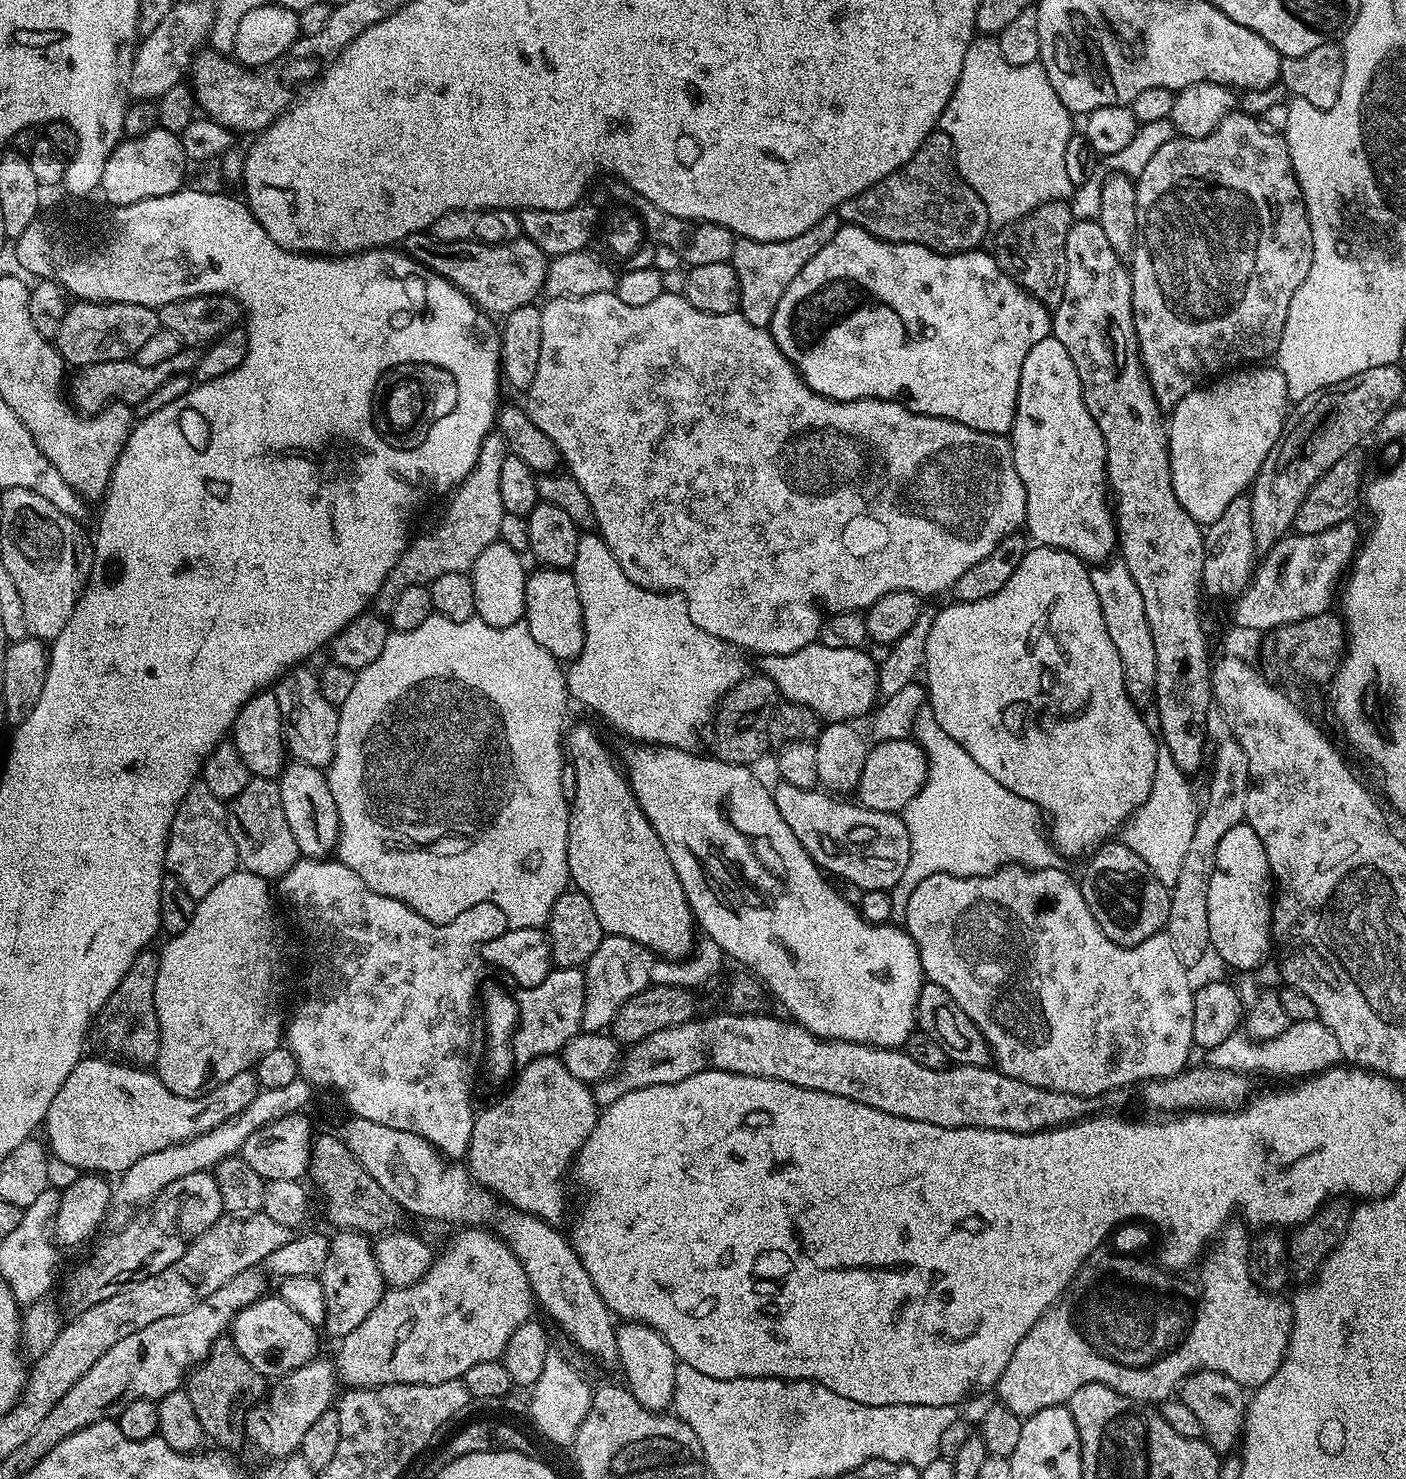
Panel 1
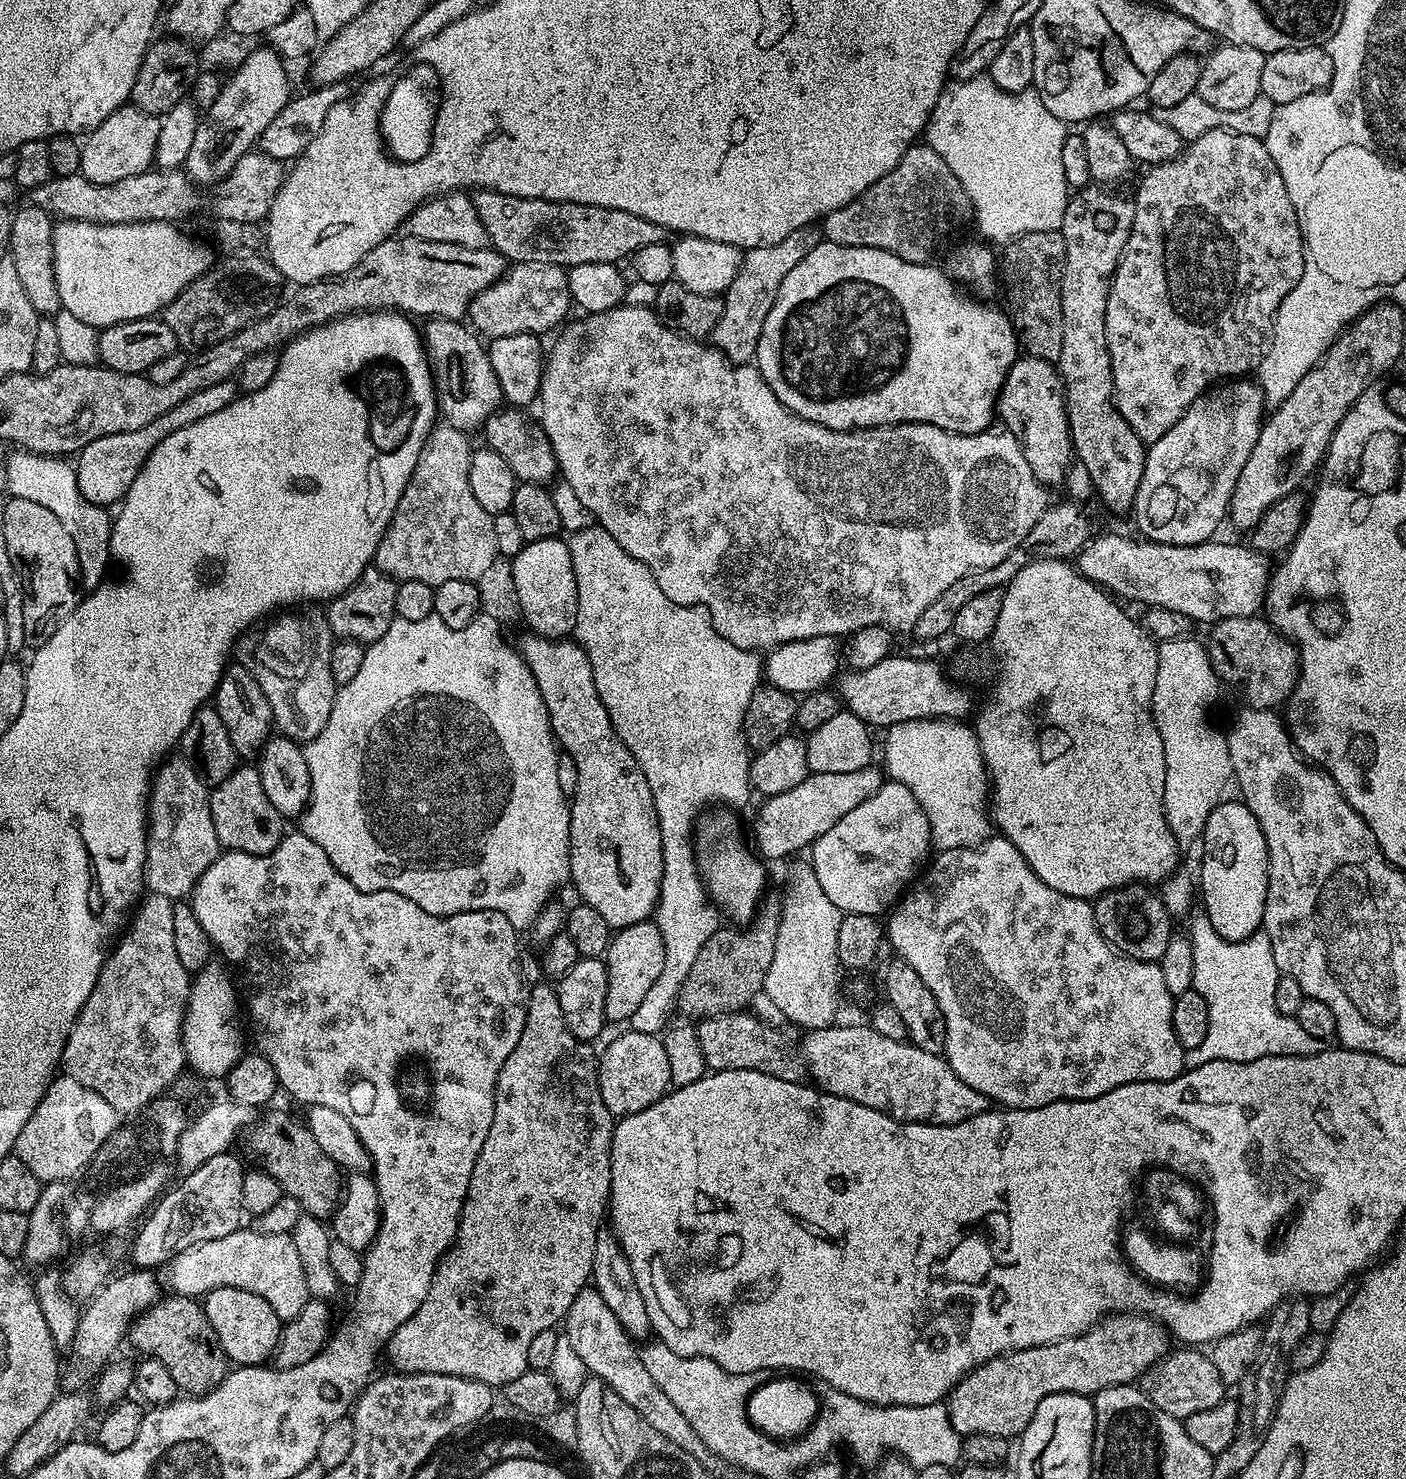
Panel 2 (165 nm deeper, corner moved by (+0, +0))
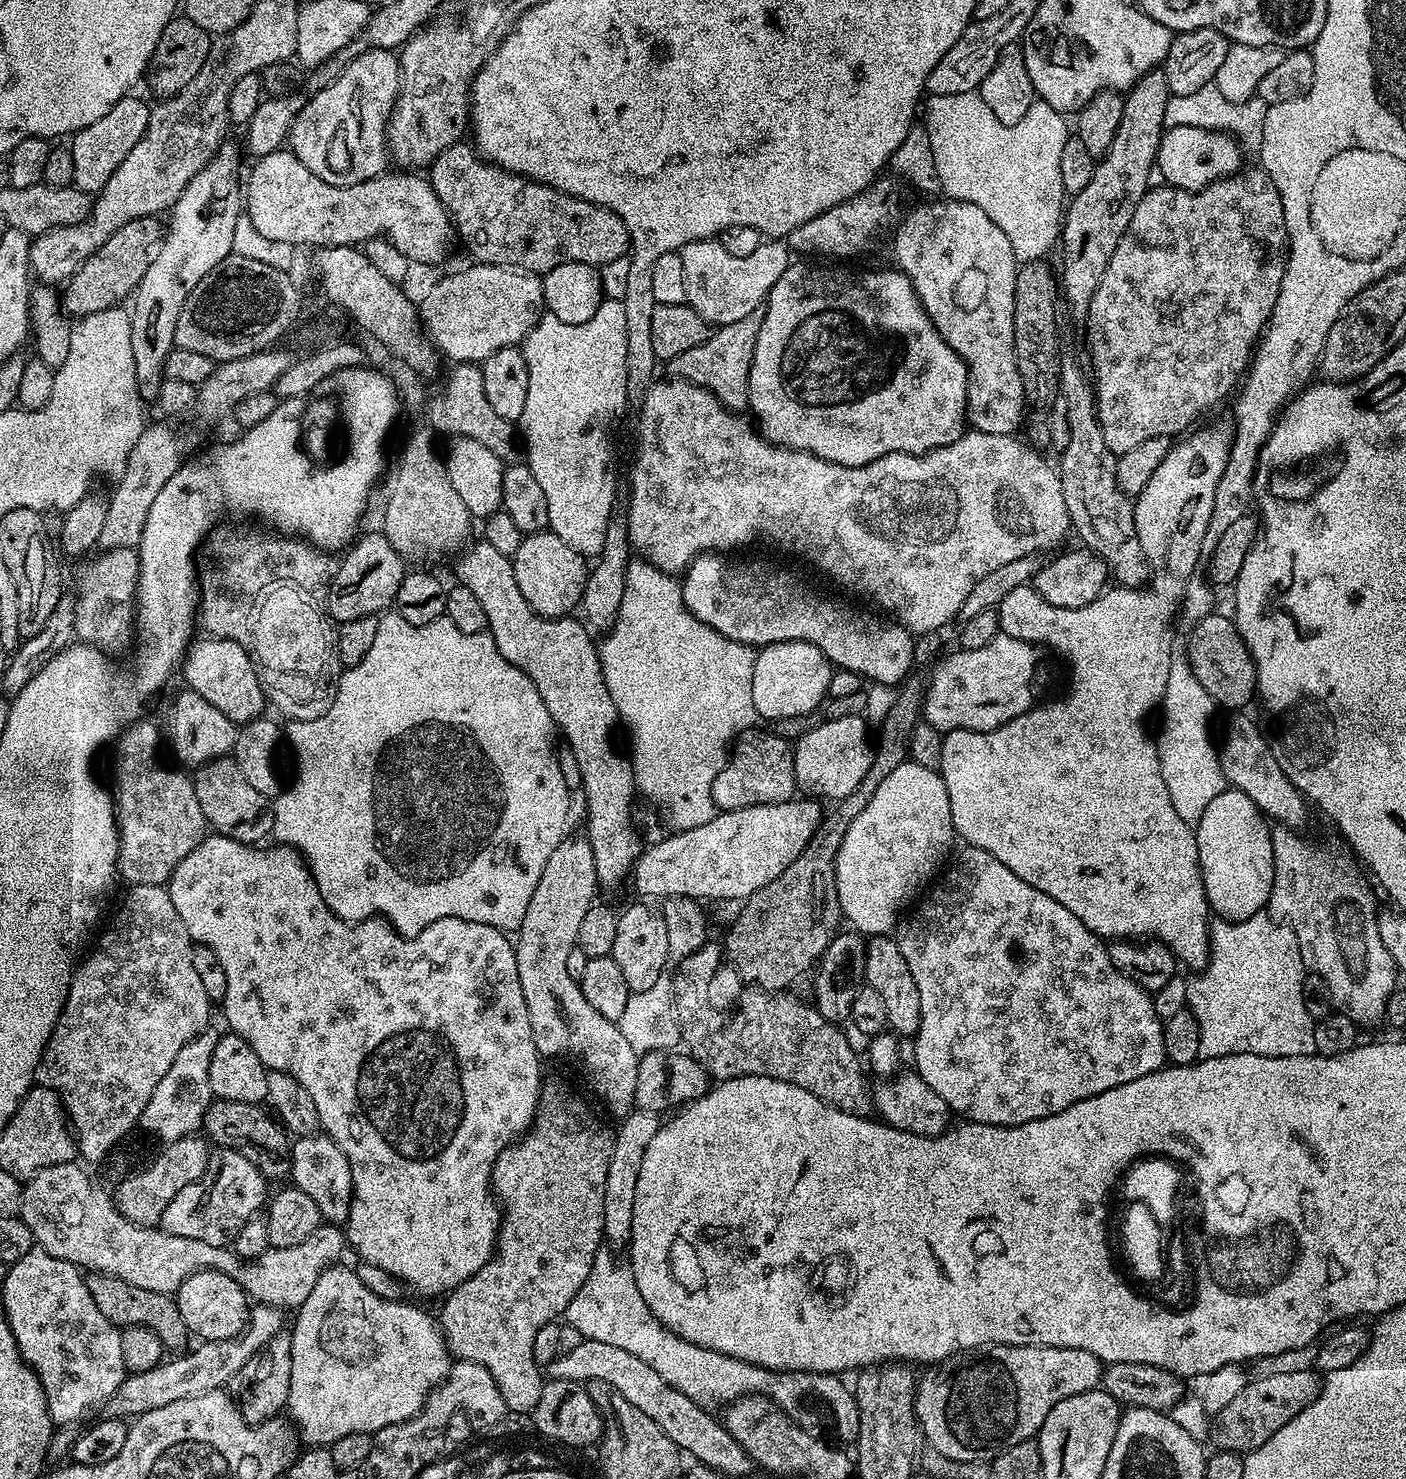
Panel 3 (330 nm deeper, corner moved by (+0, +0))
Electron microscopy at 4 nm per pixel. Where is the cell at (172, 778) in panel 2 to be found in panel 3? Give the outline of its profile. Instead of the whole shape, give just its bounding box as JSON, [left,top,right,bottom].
[116,718,210,885]

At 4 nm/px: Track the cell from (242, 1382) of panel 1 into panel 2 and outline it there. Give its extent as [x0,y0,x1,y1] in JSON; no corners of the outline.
[126,1294,230,1396]

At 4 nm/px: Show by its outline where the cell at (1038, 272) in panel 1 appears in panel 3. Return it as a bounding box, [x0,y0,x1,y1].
[1010,259,1062,412]

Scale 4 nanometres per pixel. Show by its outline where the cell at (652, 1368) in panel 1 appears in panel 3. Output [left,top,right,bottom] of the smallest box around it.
[603,1106,661,1249]

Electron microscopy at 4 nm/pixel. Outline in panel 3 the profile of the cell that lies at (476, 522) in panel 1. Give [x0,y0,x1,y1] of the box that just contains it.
[380,427,474,561]

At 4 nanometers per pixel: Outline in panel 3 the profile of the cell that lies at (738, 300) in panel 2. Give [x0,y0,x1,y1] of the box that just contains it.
[667,310,764,410]

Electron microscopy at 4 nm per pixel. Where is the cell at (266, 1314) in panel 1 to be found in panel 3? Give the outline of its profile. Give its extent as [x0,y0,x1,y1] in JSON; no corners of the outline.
[174,1268,250,1340]

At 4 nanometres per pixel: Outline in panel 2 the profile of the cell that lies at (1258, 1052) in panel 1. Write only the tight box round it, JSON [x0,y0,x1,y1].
[1184,914,1321,1069]

